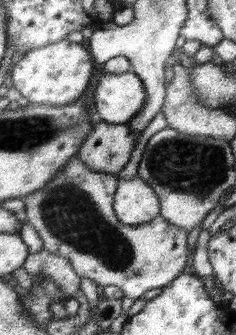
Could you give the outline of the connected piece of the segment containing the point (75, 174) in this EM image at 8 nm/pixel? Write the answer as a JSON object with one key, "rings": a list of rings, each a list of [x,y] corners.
{"rings":[[[73,156],[73,160],[49,184],[46,184],[44,189],[22,198],[27,214],[24,222],[38,232],[44,242],[44,249],[69,258],[73,269],[81,277],[91,278],[102,286],[110,284],[118,286],[124,296],[136,300],[148,290],[172,283],[182,272],[182,266],[186,266],[188,260],[188,248],[186,248],[188,230],[164,220],[161,216],[138,225],[128,225],[119,221],[113,205],[118,184],[117,176],[93,170]]]}

